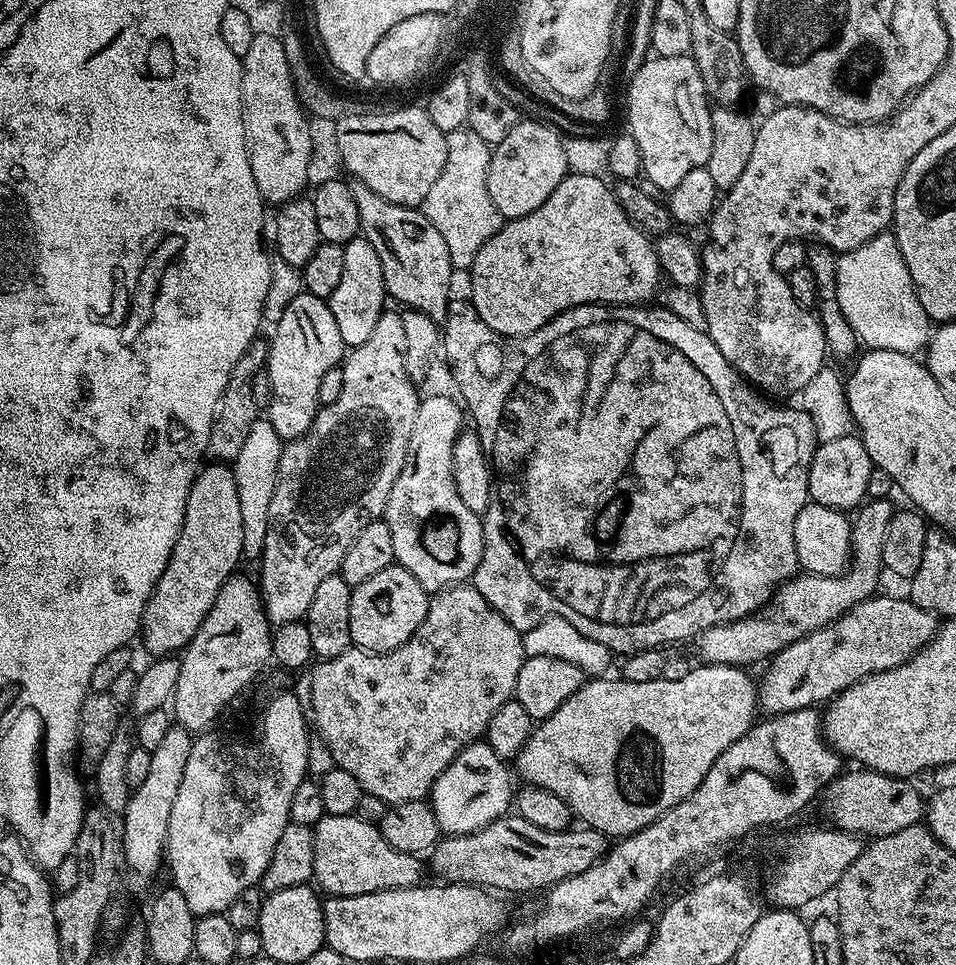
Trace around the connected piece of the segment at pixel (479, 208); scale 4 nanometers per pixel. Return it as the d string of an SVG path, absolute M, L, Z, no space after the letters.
M467 127L447 133L446 138L446 164L438 181L430 186L420 209L437 227L438 234L445 239L453 269L469 269L478 250L504 223L503 216L498 214L486 186L492 148Z

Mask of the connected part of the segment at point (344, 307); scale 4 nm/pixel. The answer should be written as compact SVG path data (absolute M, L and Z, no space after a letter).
M363 235L354 237L349 244L344 245L342 259L342 279L327 301L334 314L334 322L338 322L338 334L342 334L344 347L351 350L362 346L362 342L370 338L378 318L386 311L386 293L382 278L382 262L378 262L378 253Z

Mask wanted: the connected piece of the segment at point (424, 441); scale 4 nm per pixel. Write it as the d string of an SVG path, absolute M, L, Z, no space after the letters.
M426 395L421 399L404 465L390 490L382 517L390 526L395 563L410 570L430 594L471 581L484 549L481 517L462 503L454 486L454 442L465 427L466 412L453 400L448 396Z

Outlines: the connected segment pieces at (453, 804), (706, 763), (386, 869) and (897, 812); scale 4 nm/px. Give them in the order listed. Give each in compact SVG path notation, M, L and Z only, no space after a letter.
M487 742L468 744L442 770L430 793L432 813L444 836L465 836L482 830L490 822L509 815L514 804L514 783L510 768Z
M701 663L700 668L696 666L689 667L686 678L674 678L673 680L659 679L650 682L630 682L623 678L617 680L608 680L609 678L589 679L554 714L550 714L546 719L539 721L533 727L532 733L528 735L528 741L520 747L520 753L514 757L514 772L517 777L521 776L525 785L533 788L545 788L550 790L550 794L558 794L562 802L572 812L573 817L580 816L585 825L590 828L596 828L609 838L623 838L631 836L633 832L642 830L650 822L654 822L663 812L670 810L678 802L682 802L694 790L698 790L698 782L706 778L706 770L714 766L714 762L742 734L746 734L752 729L753 724L758 720L758 684L755 679L751 680L747 676L743 667L735 664L705 664Z
M325 814L316 823L312 833L314 834L312 880L321 893L328 896L357 896L395 888L415 888L421 883L421 857L411 856L402 850L394 850L394 846L390 846L390 842L382 838L377 825L366 822L358 815Z
M856 770L841 771L829 781L822 792L824 816L829 825L842 832L851 832L861 838L875 838L886 834L898 834L906 826L921 823L926 816L926 800L920 797L911 779L902 776L887 776L881 772Z

